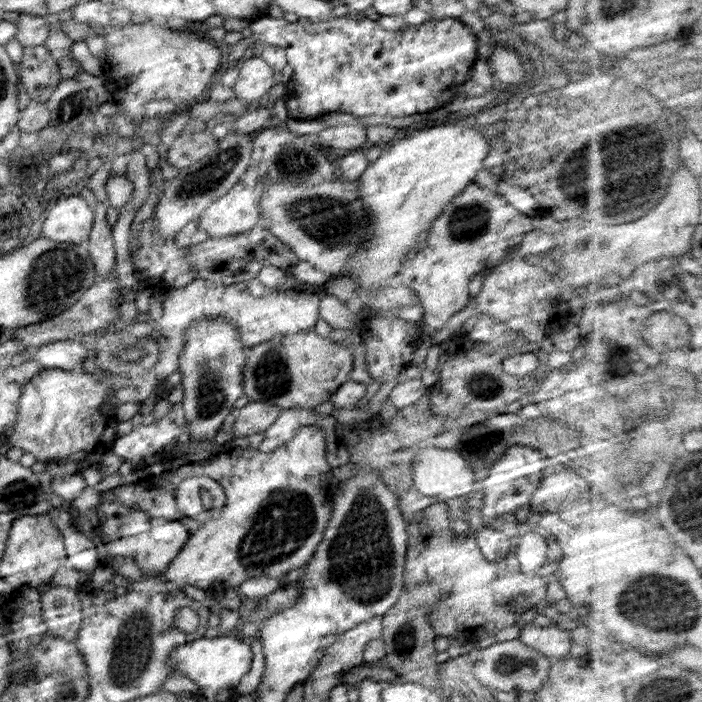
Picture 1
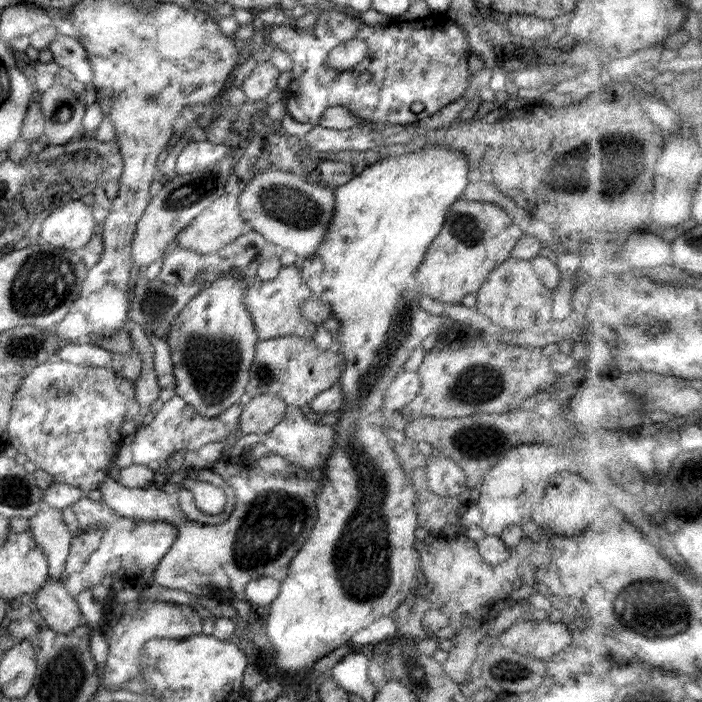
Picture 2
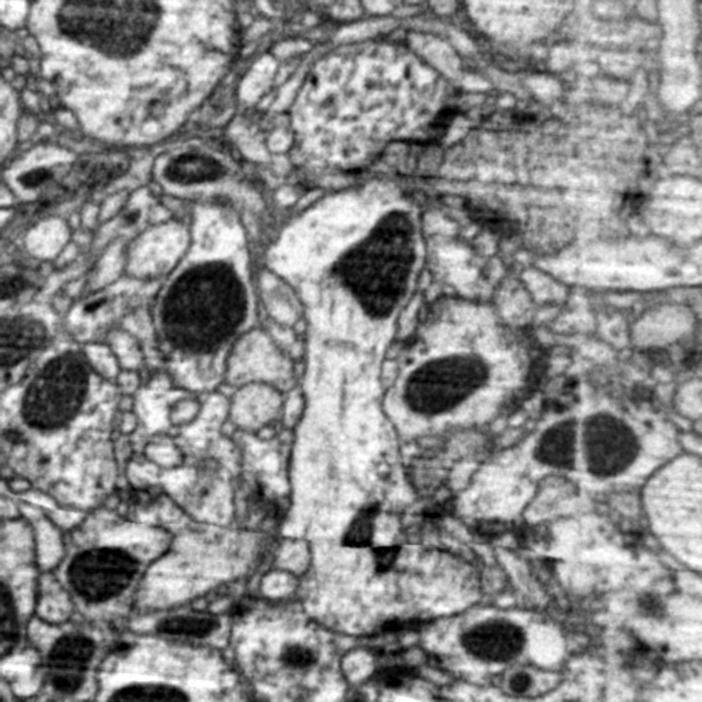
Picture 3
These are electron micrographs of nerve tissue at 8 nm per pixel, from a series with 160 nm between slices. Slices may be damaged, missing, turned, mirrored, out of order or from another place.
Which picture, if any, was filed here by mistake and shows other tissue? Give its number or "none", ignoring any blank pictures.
none

